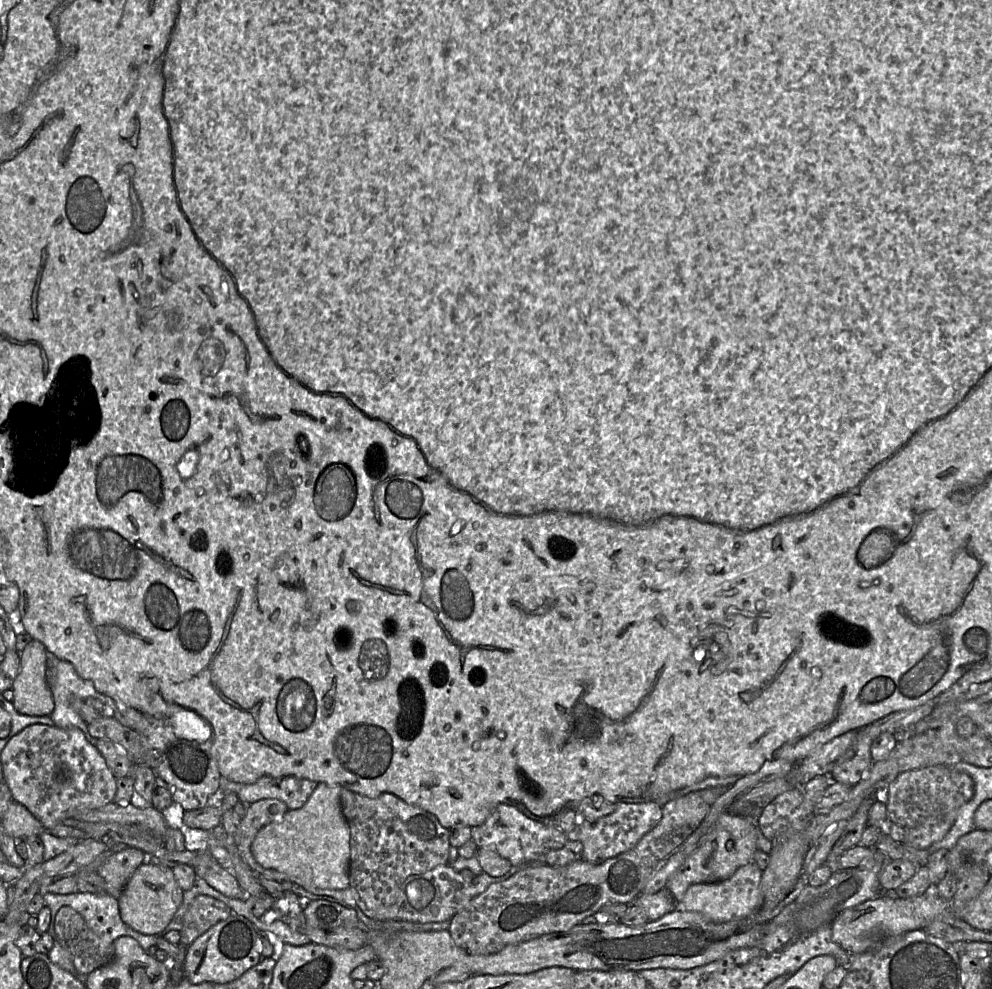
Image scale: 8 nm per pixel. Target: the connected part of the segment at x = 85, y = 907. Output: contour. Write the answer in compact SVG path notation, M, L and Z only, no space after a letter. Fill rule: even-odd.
M46 892L43 894L43 900L45 905L48 906L51 911L51 921L48 928L48 933L53 937L54 940L56 938L54 931L56 914L59 909L64 906L71 907L73 910L78 912L83 917L87 927L103 942L114 943L114 941L121 936L129 936L135 939L142 949L148 953L149 948L155 944L156 936L158 936L139 933L125 924L120 916L118 899L112 897L108 893L94 894L88 892L75 892L71 894L56 894Z

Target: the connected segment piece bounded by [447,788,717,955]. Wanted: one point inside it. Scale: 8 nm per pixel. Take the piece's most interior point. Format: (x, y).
(539, 899)

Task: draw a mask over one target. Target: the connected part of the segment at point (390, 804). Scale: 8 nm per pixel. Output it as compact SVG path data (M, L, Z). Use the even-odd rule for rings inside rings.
M345 788L341 789L340 804L350 829L350 887L357 891L370 909L378 910L394 904L409 876L449 864L450 830L443 827L434 814L407 804L391 793L368 798Z

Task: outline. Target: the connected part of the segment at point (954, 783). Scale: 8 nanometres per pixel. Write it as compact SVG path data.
M944 764L931 765L924 768L901 773L886 790L887 812L891 822L906 829L906 843L919 850L928 850L930 846L941 841L954 825L960 808L974 795L974 782L965 772Z

